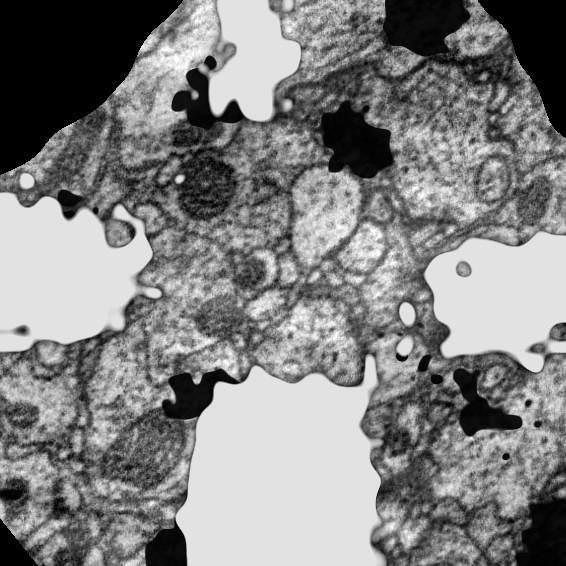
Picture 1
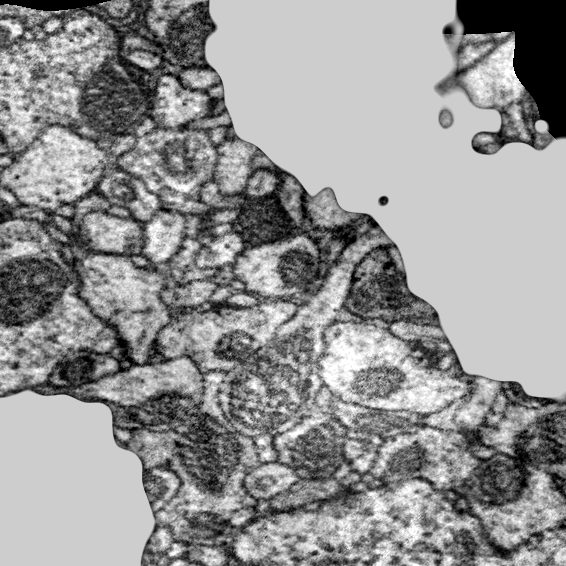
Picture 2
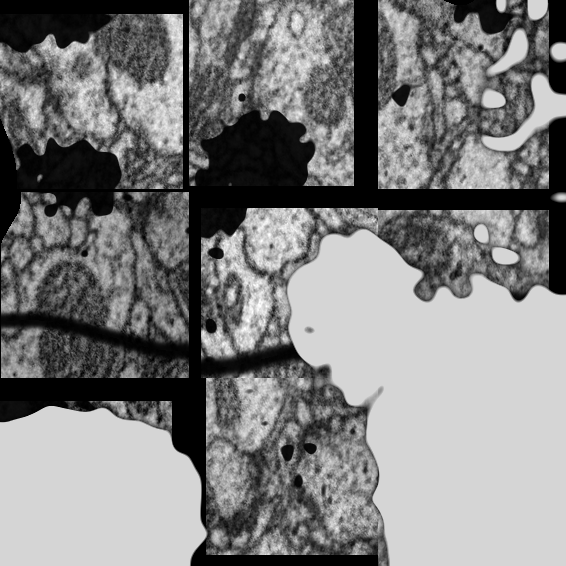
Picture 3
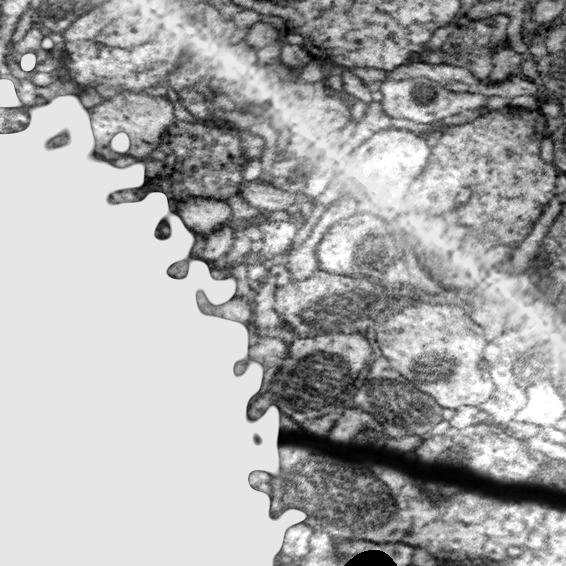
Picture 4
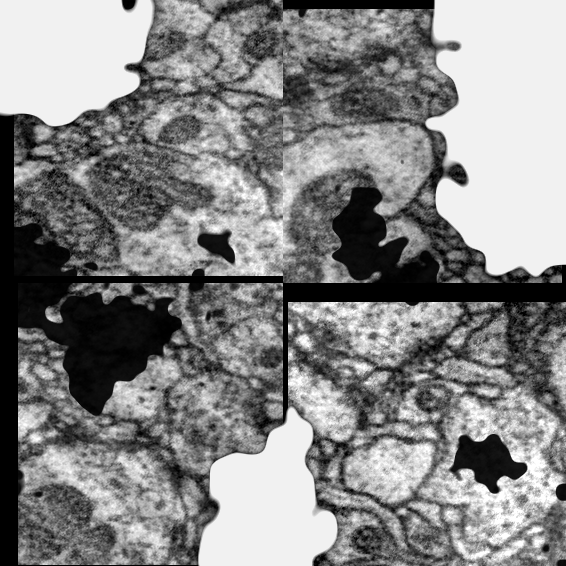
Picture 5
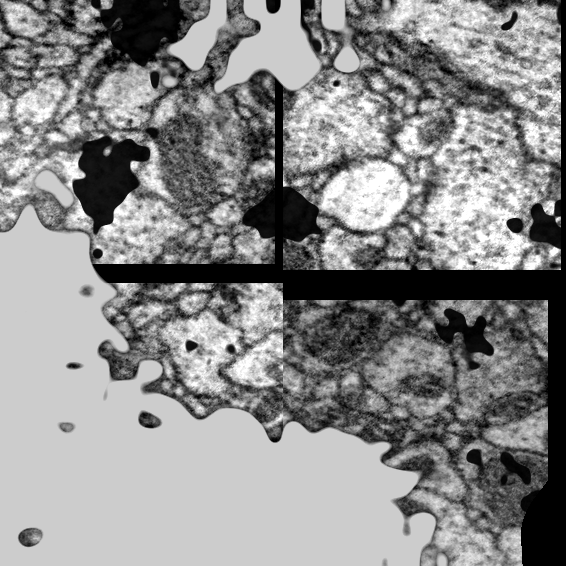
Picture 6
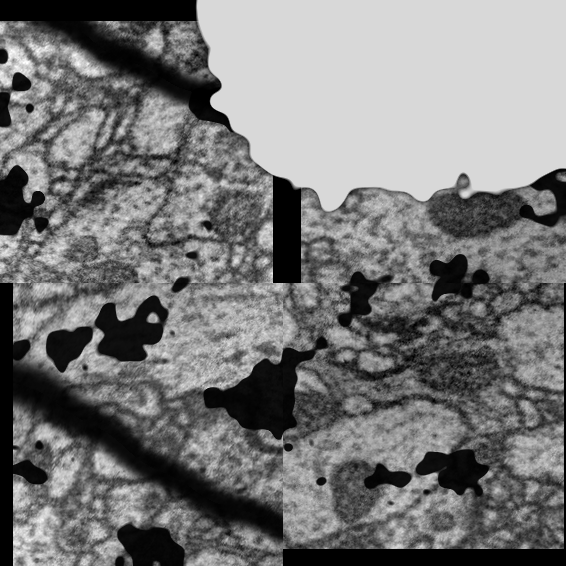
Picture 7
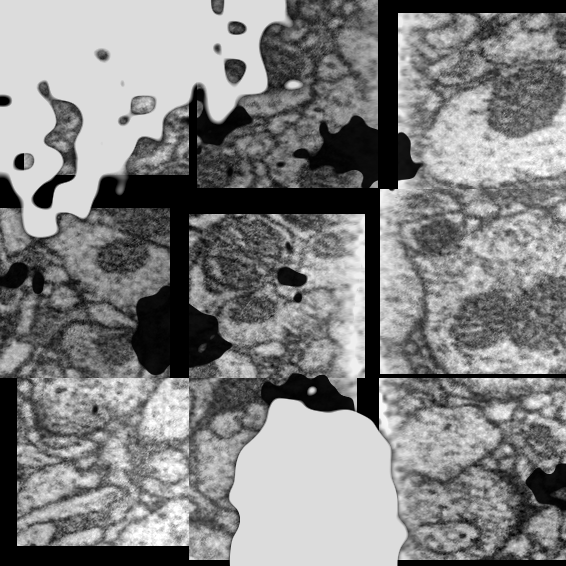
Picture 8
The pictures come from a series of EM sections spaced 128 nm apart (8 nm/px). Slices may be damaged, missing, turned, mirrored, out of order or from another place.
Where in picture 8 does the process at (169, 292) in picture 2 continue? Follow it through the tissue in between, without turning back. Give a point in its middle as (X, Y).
(319, 352)

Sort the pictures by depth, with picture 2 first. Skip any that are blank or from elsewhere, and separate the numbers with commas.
2, 8, 4, 5, 3, 6, 7, 1

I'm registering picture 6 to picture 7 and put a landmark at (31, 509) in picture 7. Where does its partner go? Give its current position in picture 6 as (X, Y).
(251, 234)

